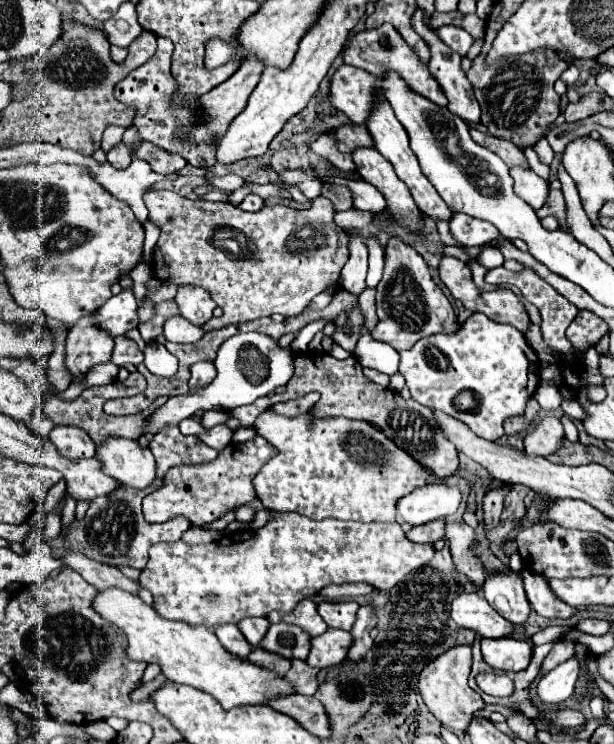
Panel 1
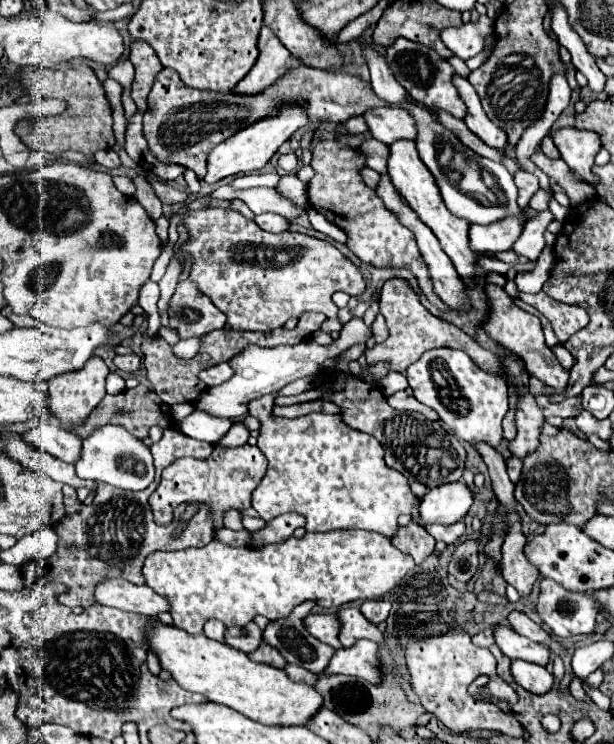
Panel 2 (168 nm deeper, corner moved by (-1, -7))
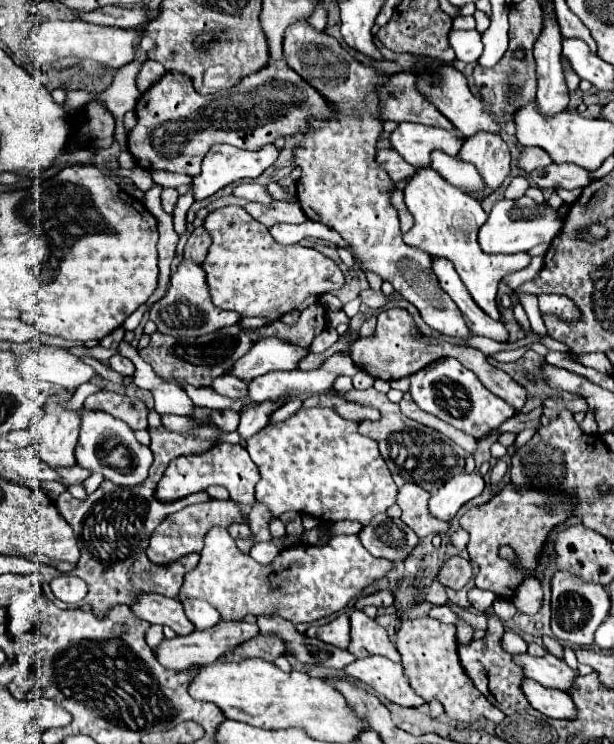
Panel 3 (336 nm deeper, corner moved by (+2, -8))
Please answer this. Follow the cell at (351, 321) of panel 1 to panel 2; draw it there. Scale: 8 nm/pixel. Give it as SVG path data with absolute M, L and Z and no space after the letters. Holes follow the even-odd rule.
M353 316L349 322L343 324L339 338L333 340L329 346L319 346L313 340L299 342L297 346L277 346L277 348L261 348L257 344L247 344L239 354L235 354L229 360L229 366L233 368L235 374L229 380L225 380L223 384L203 390L195 402L195 408L207 412L209 416L237 420L249 412L249 402L253 398L259 398L265 394L277 394L283 386L287 386L299 378L315 376L321 370L325 360L343 354L353 344L365 344L371 336L373 336L371 328L365 324L365 320Z

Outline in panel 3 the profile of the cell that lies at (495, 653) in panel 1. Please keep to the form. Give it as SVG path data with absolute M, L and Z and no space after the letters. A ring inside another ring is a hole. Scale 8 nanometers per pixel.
M526 679L522 687L530 705L542 715L552 717L552 719L566 719L566 721L576 719L576 705L570 699L570 695L558 693L556 689L542 689L542 685L530 679Z

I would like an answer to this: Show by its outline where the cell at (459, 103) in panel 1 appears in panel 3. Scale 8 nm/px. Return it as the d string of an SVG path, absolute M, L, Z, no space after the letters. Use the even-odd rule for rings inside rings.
M482 133L482 137L466 141L458 157L464 163L472 163L482 175L484 189L472 193L472 197L476 197L478 201L490 197L510 175L510 151L502 137L490 137L490 133Z

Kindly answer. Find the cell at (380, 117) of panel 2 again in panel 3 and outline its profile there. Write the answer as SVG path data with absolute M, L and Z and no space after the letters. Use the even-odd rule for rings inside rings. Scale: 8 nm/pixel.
M400 123L390 135L390 141L392 147L416 169L430 167L432 151L440 149L446 155L456 157L464 145L464 137L458 131L418 123Z

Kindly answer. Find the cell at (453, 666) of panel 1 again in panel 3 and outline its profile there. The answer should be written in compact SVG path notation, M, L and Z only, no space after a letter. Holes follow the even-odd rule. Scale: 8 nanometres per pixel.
M406 619L402 621L396 633L396 649L402 655L404 675L408 677L412 689L426 701L438 699L446 715L452 721L472 723L478 719L490 719L500 723L504 719L502 711L496 709L474 685L472 679L466 675L460 657L458 657L458 643L456 643L456 627L440 623L436 619Z

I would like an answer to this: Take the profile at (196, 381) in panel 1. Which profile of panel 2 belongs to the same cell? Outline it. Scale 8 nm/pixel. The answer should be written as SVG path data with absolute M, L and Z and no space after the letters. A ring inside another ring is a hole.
M223 362L223 364L211 366L211 368L207 368L207 370L201 370L201 372L199 372L199 380L201 380L205 386L217 386L217 384L225 382L231 374L233 374L233 370L229 368L227 362Z

